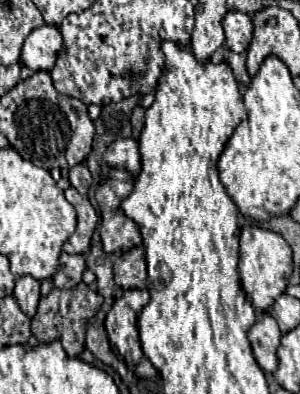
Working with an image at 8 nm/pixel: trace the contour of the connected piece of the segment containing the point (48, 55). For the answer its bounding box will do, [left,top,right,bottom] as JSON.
[22,25,62,71]

